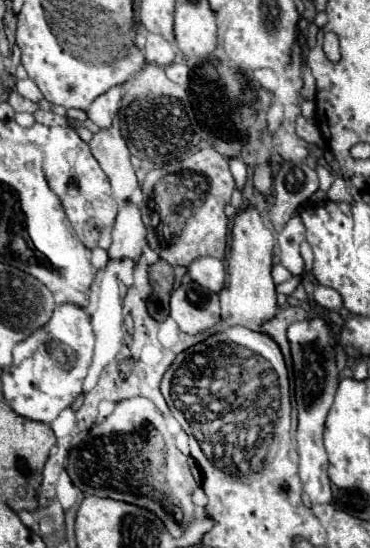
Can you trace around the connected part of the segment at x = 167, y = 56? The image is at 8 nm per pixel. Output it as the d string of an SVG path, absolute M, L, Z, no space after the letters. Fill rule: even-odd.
M147 33L147 43L143 49L143 55L145 55L147 63L155 63L161 67L173 63L177 57L173 43L169 43L165 37L153 35L153 33Z

